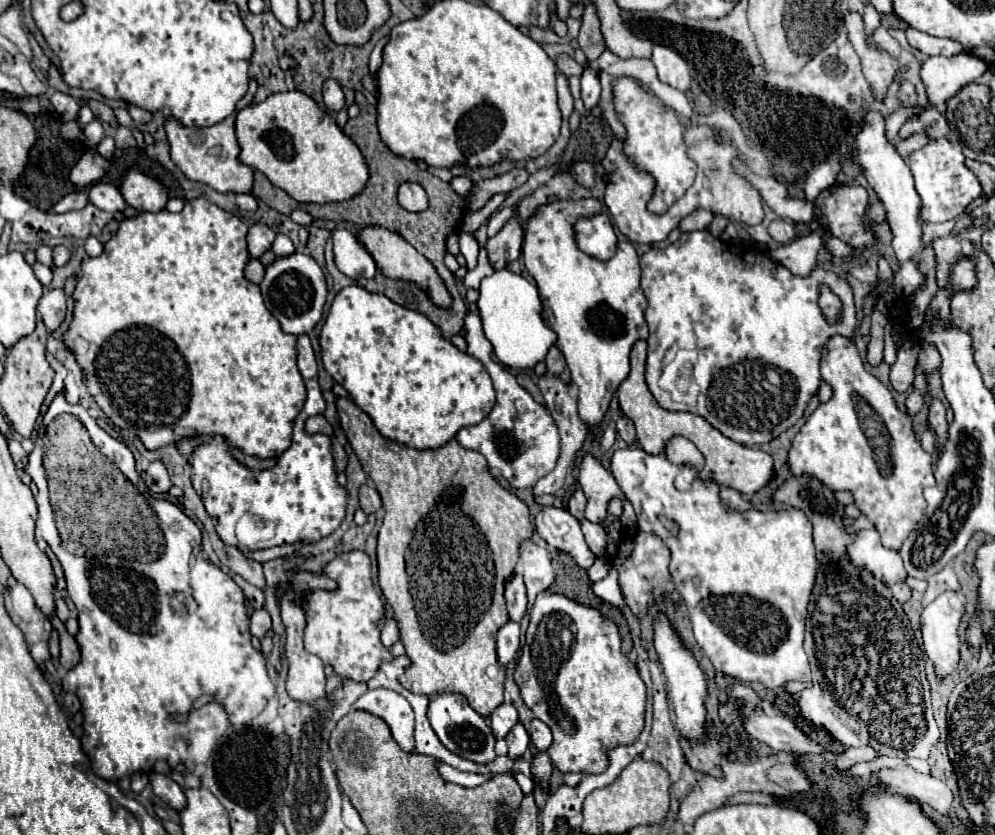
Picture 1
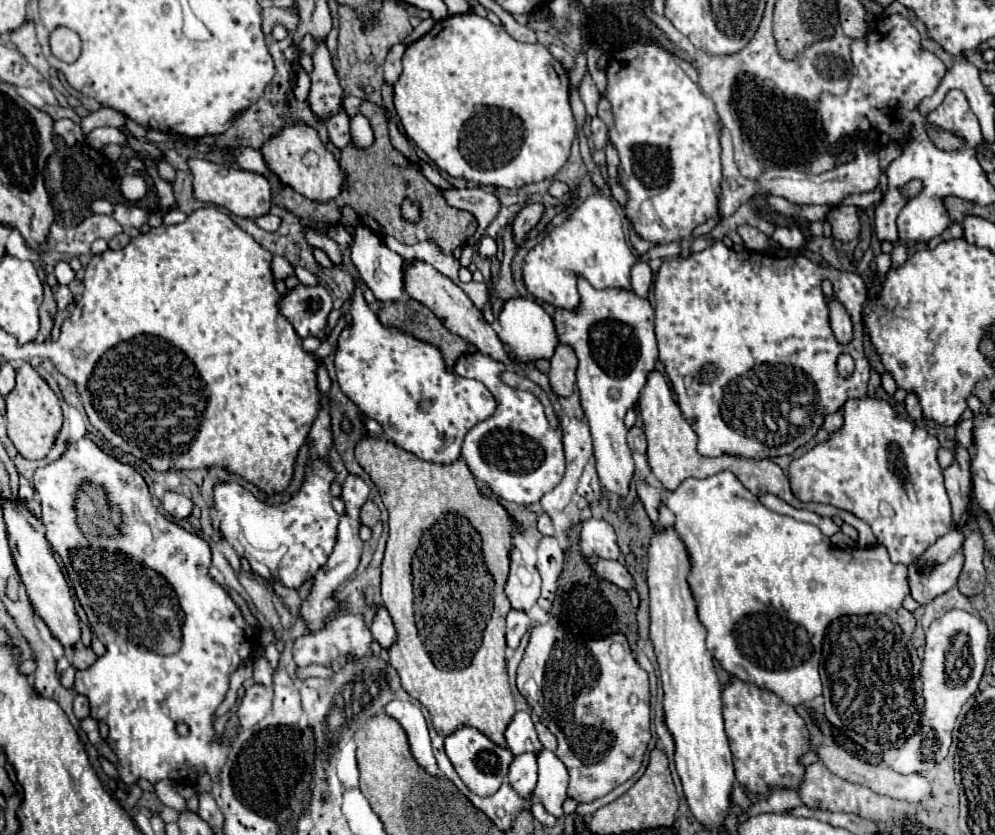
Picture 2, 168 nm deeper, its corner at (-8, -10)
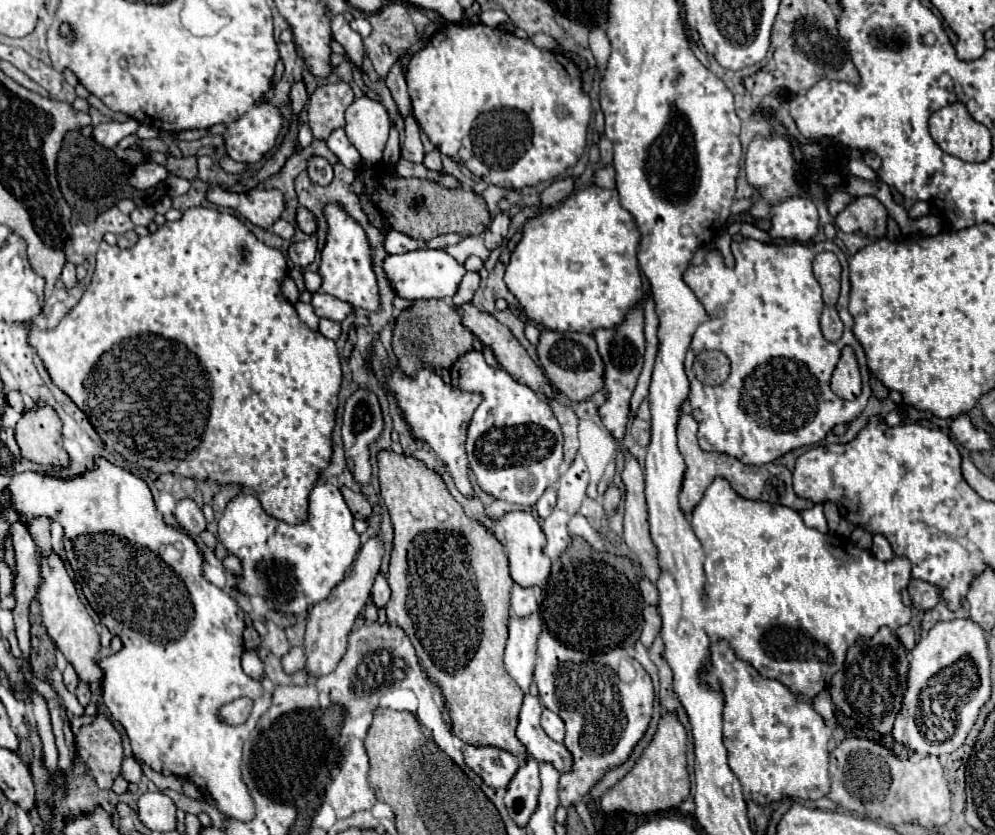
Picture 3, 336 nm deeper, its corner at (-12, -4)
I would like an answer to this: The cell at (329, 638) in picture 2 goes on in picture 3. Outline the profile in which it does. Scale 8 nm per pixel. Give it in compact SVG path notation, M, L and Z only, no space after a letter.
M300 646L292 648L292 650L282 658L282 664L284 664L284 670L286 670L288 674L292 674L292 672L296 672L296 670L302 670L302 668L306 666L306 654L304 654L304 650L302 650Z

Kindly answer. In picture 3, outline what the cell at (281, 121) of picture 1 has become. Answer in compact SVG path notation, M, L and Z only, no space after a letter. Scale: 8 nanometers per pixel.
M312 156L308 158L308 176L314 184L320 184L320 186L328 186L332 182L332 164L322 158L322 156Z

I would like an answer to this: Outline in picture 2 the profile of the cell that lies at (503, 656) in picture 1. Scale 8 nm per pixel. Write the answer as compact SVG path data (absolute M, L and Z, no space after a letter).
M512 608L508 612L508 616L506 616L506 622L508 622L508 628L506 628L506 644L508 644L510 650L514 650L520 644L522 636L528 632L530 618L528 618L528 614L524 610L514 610Z

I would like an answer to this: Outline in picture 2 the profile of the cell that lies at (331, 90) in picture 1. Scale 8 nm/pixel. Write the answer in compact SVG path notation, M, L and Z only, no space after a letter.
M340 112L338 116L332 116L328 120L328 136L330 136L330 142L338 148L338 150L344 150L350 142L350 120L348 120L348 114L346 112Z

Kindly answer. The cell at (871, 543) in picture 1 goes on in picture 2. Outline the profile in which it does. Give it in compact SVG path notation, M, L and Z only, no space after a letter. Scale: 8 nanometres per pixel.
M718 472L706 480L696 480L696 478L688 478L680 484L680 488L676 492L668 492L668 490L656 490L652 488L650 484L646 482L638 482L638 496L648 512L648 518L652 522L658 520L658 504L664 502L676 516L676 532L680 534L680 538L684 540L688 552L690 552L690 560L692 560L692 572L688 576L688 582L690 582L690 588L698 600L698 616L700 616L700 622L706 626L708 630L708 636L706 636L706 644L708 644L708 650L712 652L712 656L722 664L722 668L744 680L744 682L750 682L750 684L756 684L758 688L764 688L764 690L770 690L774 694L778 694L786 704L790 706L798 706L798 704L804 704L816 696L822 694L822 682L820 682L820 656L822 656L822 642L824 642L824 634L828 630L828 626L840 618L840 616L866 616L866 614L880 614L880 616L894 616L896 610L902 606L902 600L910 594L910 588L908 588L908 570L906 566L902 564L894 564L886 552L886 548L882 548L880 544L878 546L872 546L870 550L868 548L856 548L856 552L848 552L848 550L840 550L840 548L834 548L830 544L830 538L826 538L820 528L816 528L814 524L808 524L808 522L798 522L790 516L782 516L782 514L776 514L772 510L768 510L766 506L762 506L758 502L758 496L754 496L750 490L746 490L742 484L738 484L738 478L732 474L732 472Z

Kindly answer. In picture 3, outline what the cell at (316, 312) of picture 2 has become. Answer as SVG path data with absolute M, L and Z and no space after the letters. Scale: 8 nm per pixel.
M320 292L312 294L310 304L320 318L330 318L330 320L338 320L338 322L342 322L352 312L352 306L348 302L340 302L338 298L334 298L330 294L320 294Z

